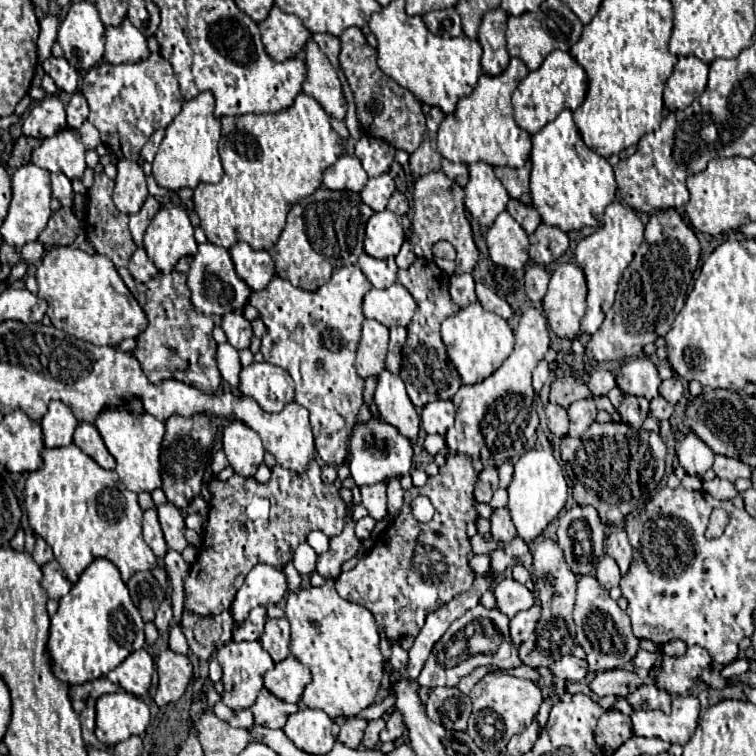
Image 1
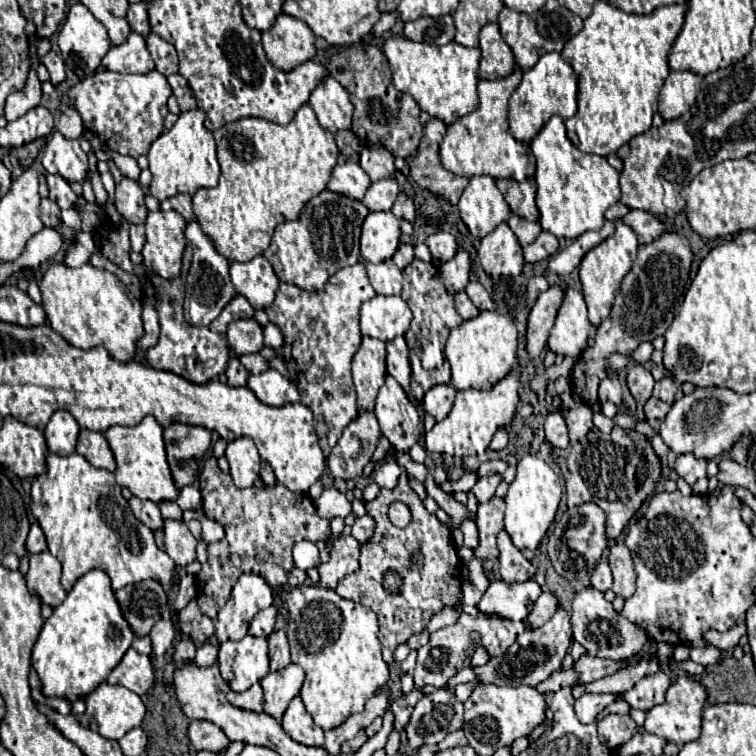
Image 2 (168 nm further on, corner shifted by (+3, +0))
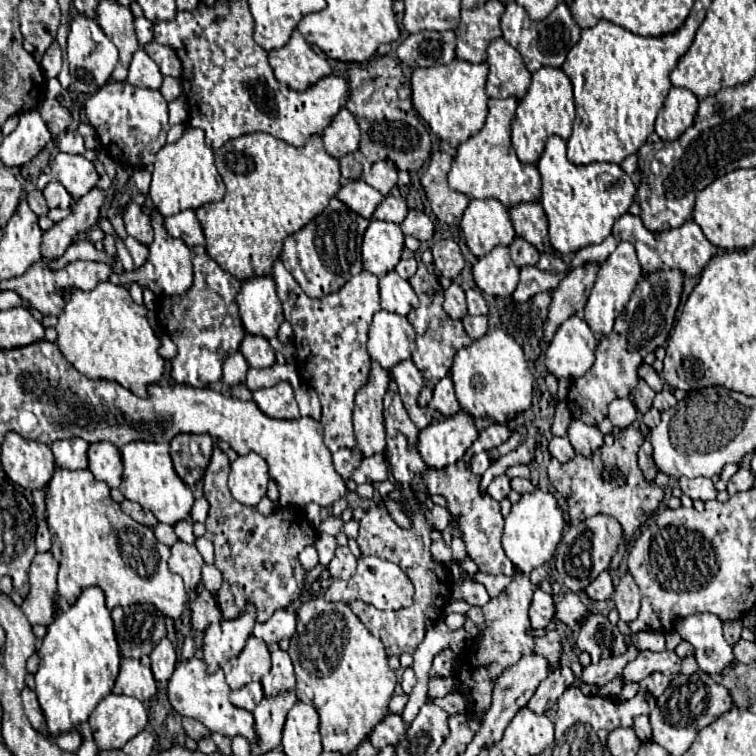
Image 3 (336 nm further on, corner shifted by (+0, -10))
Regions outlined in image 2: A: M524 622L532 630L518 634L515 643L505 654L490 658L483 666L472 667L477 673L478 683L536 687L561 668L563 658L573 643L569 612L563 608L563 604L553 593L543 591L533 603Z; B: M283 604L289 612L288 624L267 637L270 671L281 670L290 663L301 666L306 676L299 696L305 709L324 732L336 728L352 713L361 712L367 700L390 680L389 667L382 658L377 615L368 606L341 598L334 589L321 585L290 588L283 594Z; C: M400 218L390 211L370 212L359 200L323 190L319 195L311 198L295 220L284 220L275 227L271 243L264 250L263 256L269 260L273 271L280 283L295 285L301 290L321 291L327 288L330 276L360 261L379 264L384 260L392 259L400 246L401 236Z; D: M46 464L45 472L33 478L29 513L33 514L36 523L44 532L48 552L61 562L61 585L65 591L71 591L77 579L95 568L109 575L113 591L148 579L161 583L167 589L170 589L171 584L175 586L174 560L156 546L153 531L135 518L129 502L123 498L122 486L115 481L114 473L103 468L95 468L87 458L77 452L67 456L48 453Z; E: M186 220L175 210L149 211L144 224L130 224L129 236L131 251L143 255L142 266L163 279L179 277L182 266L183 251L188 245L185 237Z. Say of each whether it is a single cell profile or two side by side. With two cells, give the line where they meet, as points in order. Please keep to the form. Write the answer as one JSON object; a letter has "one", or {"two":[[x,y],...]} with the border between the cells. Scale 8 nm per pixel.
{"A":{"two":[[560,603],[545,623],[532,629]]},"B":{"two":[[285,628],[287,645],[291,662]]},"C":{"two":[[369,211],[362,222],[359,236],[359,252],[362,260]]},"D":"one","E":{"two":[[144,223],[145,238],[141,252]]}}

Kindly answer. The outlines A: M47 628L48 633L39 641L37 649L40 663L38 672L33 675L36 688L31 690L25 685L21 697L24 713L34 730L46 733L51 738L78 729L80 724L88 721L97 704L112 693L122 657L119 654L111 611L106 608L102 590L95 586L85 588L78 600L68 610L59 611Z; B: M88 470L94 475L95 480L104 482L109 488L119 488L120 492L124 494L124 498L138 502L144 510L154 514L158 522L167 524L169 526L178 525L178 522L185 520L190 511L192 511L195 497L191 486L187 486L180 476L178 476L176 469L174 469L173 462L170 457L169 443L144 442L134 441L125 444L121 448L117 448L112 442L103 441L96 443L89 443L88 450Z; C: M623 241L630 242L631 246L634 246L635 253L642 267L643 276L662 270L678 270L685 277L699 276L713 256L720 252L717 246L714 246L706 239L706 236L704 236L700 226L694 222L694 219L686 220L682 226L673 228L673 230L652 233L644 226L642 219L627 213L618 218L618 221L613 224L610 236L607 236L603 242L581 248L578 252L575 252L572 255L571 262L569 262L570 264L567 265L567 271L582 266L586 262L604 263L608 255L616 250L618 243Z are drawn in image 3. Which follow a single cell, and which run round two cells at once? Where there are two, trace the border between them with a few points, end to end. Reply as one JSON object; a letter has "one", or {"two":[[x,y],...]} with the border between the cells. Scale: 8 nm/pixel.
{"A":{"two":[[33,690],[43,714],[44,730],[46,732]]},"B":{"two":[[119,448],[122,463],[119,487]]},"C":"one"}

